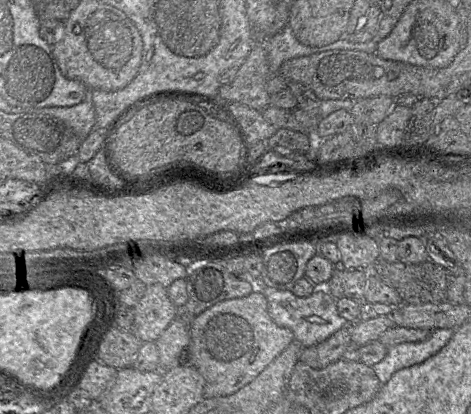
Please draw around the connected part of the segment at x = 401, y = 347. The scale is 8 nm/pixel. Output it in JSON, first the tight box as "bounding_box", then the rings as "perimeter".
{"bounding_box":[372,328,454,384],"perimeter":[[[436,328],[423,341],[404,342],[388,347],[384,358],[372,366],[382,384],[398,370],[418,364],[437,353],[452,337],[454,329]]]}

